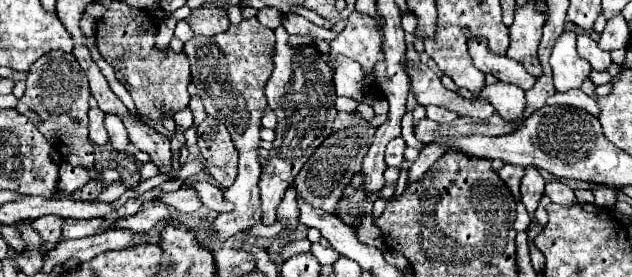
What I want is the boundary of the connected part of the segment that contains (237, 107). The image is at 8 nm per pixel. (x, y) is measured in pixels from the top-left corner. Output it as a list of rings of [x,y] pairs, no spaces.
[[[258,18],[242,20],[240,24],[230,24],[226,32],[212,38],[194,36],[184,44],[184,52],[192,64],[192,84],[204,102],[206,114],[222,120],[232,136],[232,142],[240,154],[236,182],[224,190],[224,202],[234,204],[230,214],[218,214],[212,222],[216,236],[214,240],[228,240],[236,232],[260,224],[260,198],[258,198],[258,178],[262,174],[260,166],[260,118],[266,110],[264,86],[272,74],[272,52],[274,52],[274,30],[262,26]]]

